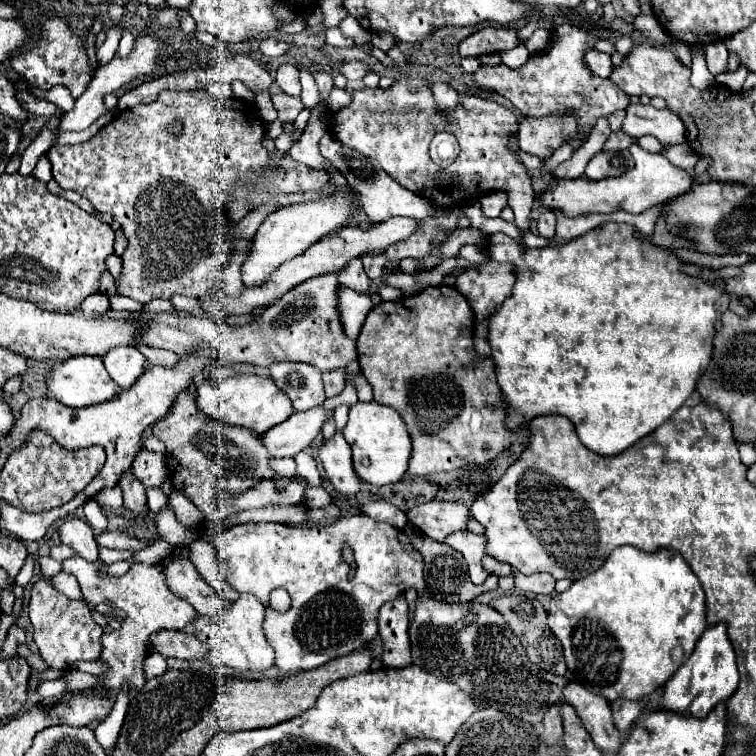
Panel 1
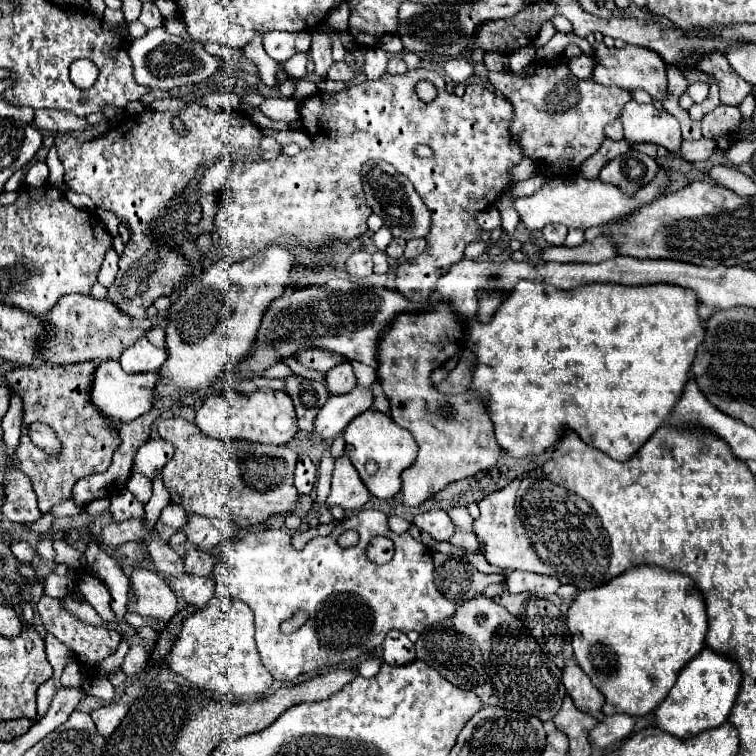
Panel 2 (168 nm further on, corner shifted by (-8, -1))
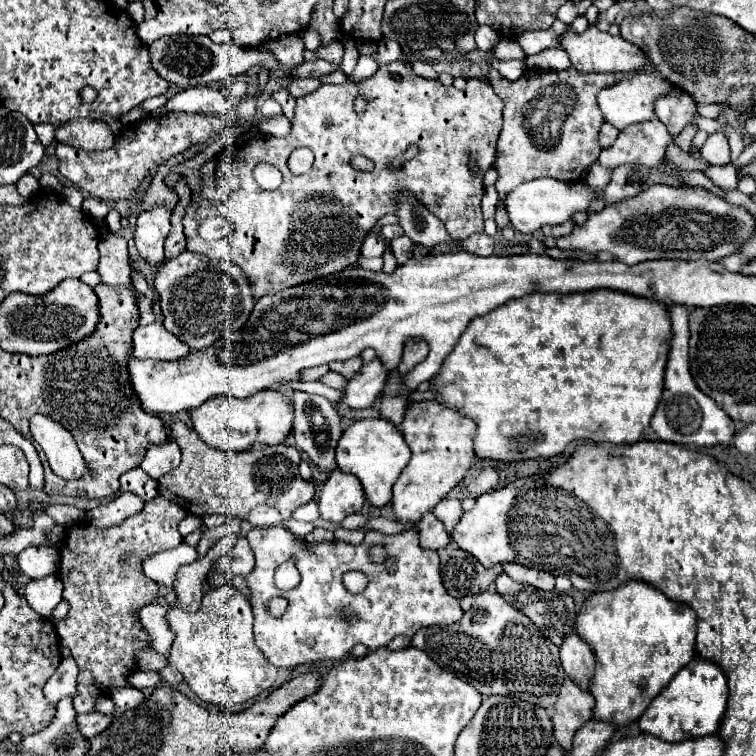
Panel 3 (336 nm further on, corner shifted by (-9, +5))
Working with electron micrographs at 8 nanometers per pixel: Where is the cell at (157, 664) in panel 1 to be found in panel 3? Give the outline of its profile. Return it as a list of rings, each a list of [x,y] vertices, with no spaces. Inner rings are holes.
[[[90,712],[90,714],[78,714],[78,726],[80,732],[84,732],[84,736],[92,738],[96,734],[100,734],[104,728],[108,728],[108,724],[112,724],[112,716],[106,716],[102,712]]]

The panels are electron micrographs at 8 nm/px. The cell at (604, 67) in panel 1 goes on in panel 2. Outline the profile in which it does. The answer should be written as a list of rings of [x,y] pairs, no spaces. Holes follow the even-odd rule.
[[[579,56],[579,58],[571,58],[567,62],[571,74],[575,74],[577,78],[591,78],[591,70],[595,66],[595,60],[591,56]]]

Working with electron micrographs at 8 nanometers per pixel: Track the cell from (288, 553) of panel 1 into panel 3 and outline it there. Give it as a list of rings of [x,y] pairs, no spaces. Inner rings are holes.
[[[282,526],[254,528],[246,538],[256,558],[254,570],[246,574],[246,584],[250,588],[248,600],[254,612],[254,638],[260,652],[276,668],[288,670],[318,660],[342,660],[356,644],[366,644],[370,650],[376,650],[386,646],[394,636],[398,638],[388,644],[388,650],[400,650],[410,646],[410,638],[420,628],[454,624],[464,614],[460,600],[450,596],[442,586],[438,554],[420,548],[420,534],[416,528],[396,536],[368,530],[362,544],[342,540],[306,542]],[[372,546],[382,546],[386,550],[384,562],[372,562]],[[286,560],[294,560],[302,574],[300,584],[292,590],[280,590],[274,582],[276,568]],[[350,570],[360,570],[368,576],[364,592],[350,594],[344,588],[342,576]],[[274,596],[290,600],[290,608],[286,608],[280,618],[272,616],[268,610]]]

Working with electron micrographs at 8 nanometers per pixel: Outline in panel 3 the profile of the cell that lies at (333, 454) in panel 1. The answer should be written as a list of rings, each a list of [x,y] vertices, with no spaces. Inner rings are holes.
[[[338,466],[330,472],[318,496],[320,516],[330,522],[342,522],[348,514],[358,512],[364,502],[364,488],[360,480],[350,472],[340,472]]]

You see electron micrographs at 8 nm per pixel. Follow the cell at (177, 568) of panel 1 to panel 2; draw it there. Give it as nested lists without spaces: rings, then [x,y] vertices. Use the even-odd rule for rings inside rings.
[[[185,574],[183,578],[167,578],[163,576],[169,586],[181,594],[189,604],[195,604],[199,608],[203,608],[209,598],[213,596],[213,586],[215,586],[215,578],[213,576],[195,576],[195,574]]]

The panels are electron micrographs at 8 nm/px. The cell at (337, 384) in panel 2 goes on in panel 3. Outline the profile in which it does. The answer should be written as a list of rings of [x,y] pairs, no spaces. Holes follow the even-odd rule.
[[[350,358],[350,360],[344,360],[344,362],[332,362],[330,364],[330,370],[342,374],[344,378],[352,378],[358,370],[362,368],[362,360],[360,358]]]

